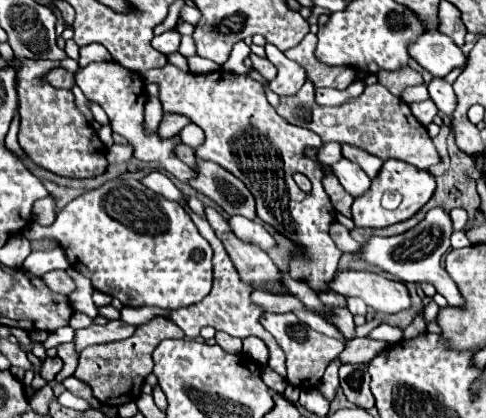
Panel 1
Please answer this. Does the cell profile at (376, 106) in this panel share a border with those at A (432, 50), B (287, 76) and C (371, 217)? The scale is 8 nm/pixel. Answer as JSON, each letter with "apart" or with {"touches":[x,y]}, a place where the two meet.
{"A":"apart","B":{"touches":[299,89]},"C":{"touches":[407,162]}}

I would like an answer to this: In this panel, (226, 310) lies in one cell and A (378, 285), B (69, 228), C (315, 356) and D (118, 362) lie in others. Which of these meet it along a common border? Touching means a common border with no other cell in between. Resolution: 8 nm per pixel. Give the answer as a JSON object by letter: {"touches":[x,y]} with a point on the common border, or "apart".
{"A":"apart","B":{"touches":[212,261]},"C":{"touches":[275,340]},"D":{"touches":[176,325]}}

